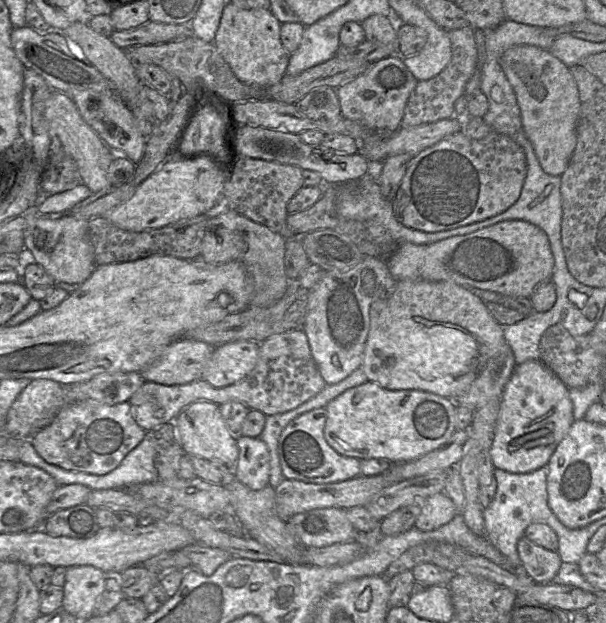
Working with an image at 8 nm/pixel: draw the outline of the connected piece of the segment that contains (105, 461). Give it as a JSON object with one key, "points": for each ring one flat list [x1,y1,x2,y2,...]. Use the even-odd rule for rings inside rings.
{"points":[[128,401,115,405,80,402,62,407,50,425,27,440,51,465,68,471,106,475,116,469,145,437,146,431,136,423]]}

